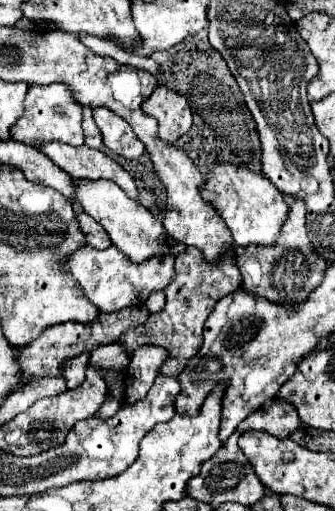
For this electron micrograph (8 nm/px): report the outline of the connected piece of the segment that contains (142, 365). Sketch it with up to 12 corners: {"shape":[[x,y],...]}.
{"shape":[[162,346],[134,350],[126,398],[144,398],[166,362]]}

